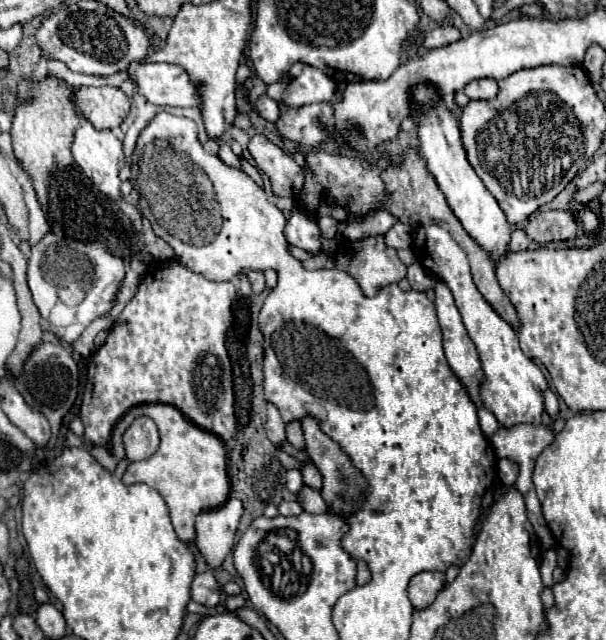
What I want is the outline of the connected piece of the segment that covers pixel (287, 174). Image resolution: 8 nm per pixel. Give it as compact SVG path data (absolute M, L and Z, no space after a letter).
M254 135L248 145L250 155L256 161L256 167L268 175L272 191L278 197L296 197L304 183L302 167L286 155L278 145L274 145L264 135Z

